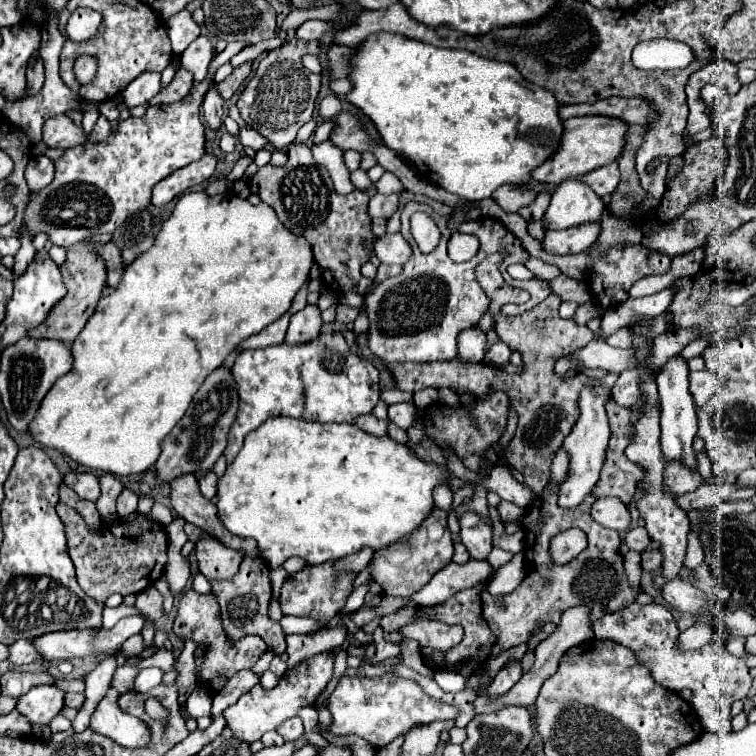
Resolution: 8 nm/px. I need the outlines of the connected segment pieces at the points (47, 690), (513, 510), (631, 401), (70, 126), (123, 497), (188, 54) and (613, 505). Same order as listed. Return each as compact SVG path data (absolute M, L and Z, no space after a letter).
M37 685L17 699L17 711L31 725L47 725L65 705L63 691L53 685Z
M501 501L501 505L499 505L499 515L501 515L501 521L503 521L503 523L517 521L517 519L523 517L523 513L525 513L525 509L521 509L521 507L513 505L513 503Z
M627 369L619 375L615 387L611 389L613 393L613 401L617 401L617 405L621 407L633 407L639 401L639 375L643 371L641 369Z
M57 115L43 125L43 143L47 147L71 149L87 143L87 137L89 135L83 131L83 127L75 125L73 119L67 115Z
M123 489L119 499L117 499L117 513L119 513L119 517L135 513L137 511L137 499L139 499L137 493L133 493L131 489Z
M199 35L181 55L183 67L187 67L195 75L195 81L205 79L211 59L213 59L213 47L209 37L203 37L203 35Z
M603 497L593 503L591 515L597 523L603 527L615 529L615 531L627 531L631 525L631 513L629 507L617 499L617 497Z

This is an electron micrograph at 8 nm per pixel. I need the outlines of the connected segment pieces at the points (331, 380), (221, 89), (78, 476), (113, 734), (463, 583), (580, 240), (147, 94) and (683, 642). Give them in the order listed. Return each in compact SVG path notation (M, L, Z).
M321 331L315 339L297 345L279 343L265 349L241 351L231 367L231 375L237 383L239 411L223 453L227 465L243 447L245 435L273 415L303 421L353 423L355 417L371 413L379 401L379 371L371 361L361 359L349 349L343 331Z
M235 69L225 81L221 81L221 83L215 85L215 87L217 87L217 93L219 93L225 101L229 101L229 99L235 95L235 91L245 83L245 79L249 77L249 73L251 73L251 69Z
M67 471L63 475L63 483L67 487L71 487L79 497L87 499L87 501L97 501L99 497L99 479L97 475L93 475L91 471Z
M109 689L91 715L91 729L119 741L121 747L137 749L151 743L151 729L145 721L123 713L117 705L117 689Z
M469 559L465 565L457 565L451 561L445 569L433 575L433 579L429 581L429 585L425 585L425 589L413 595L413 601L417 601L423 607L439 605L459 591L487 583L493 575L495 575L495 569L487 561Z
M601 223L577 225L577 227L569 227L561 231L547 231L543 247L549 253L557 253L557 255L583 253L597 243L599 231L601 231Z
M143 73L141 77L133 79L131 85L127 85L127 89L121 93L123 105L137 107L137 105L143 105L143 103L151 101L161 89L159 79L161 79L159 73Z
M691 625L689 629L685 629L679 639L677 639L677 647L679 649L685 649L685 651L691 651L691 649L699 649L703 647L705 643L709 643L711 639L711 629L707 625Z

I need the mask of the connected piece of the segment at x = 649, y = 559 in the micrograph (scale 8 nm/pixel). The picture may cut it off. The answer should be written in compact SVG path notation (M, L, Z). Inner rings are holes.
M657 549L643 551L643 553L641 553L641 561L643 561L643 567L649 569L649 571L659 569L659 567L661 567L661 553L657 553Z

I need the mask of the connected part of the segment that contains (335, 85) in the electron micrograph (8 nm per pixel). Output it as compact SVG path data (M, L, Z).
M337 79L337 81L331 81L331 83L329 83L329 89L331 89L335 95L343 97L343 95L347 95L347 93L351 91L351 81L349 81L349 79Z

